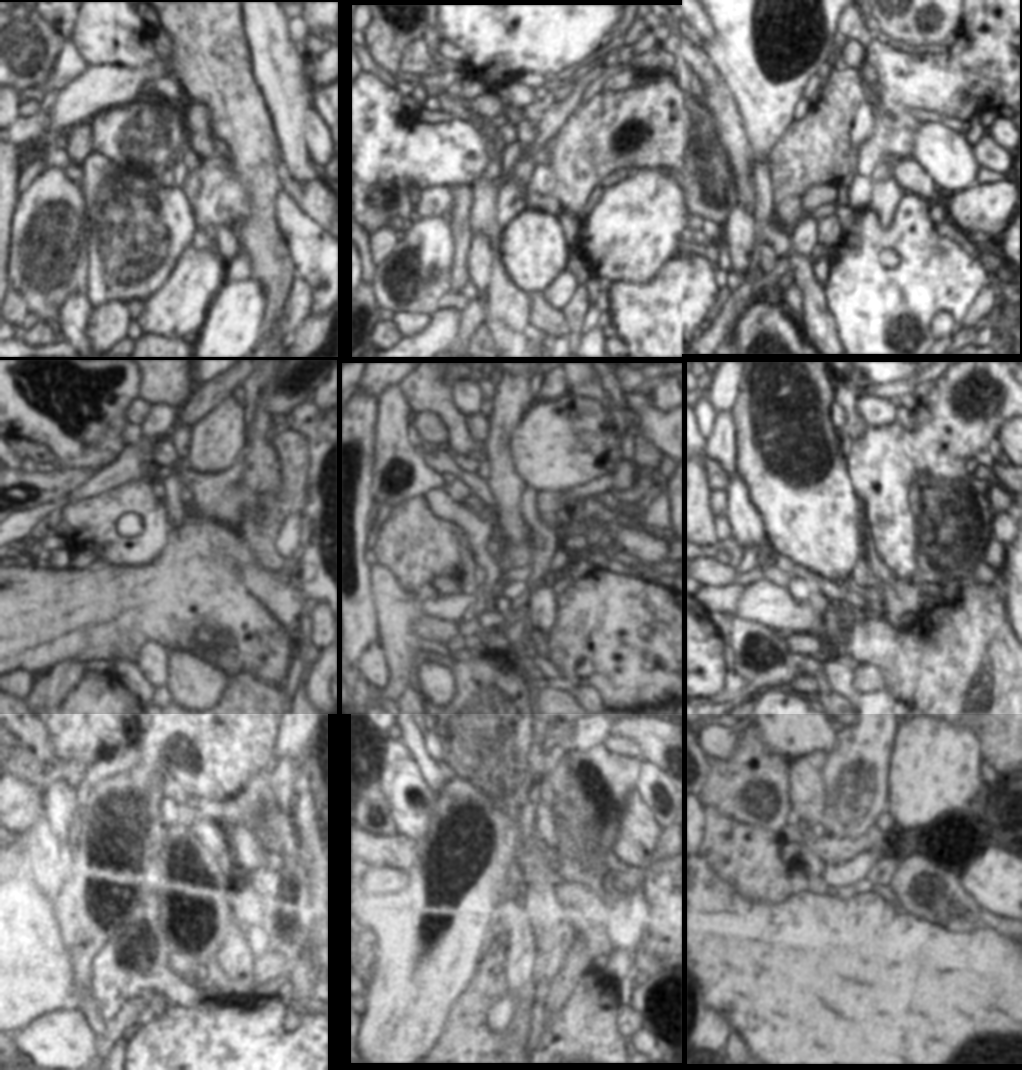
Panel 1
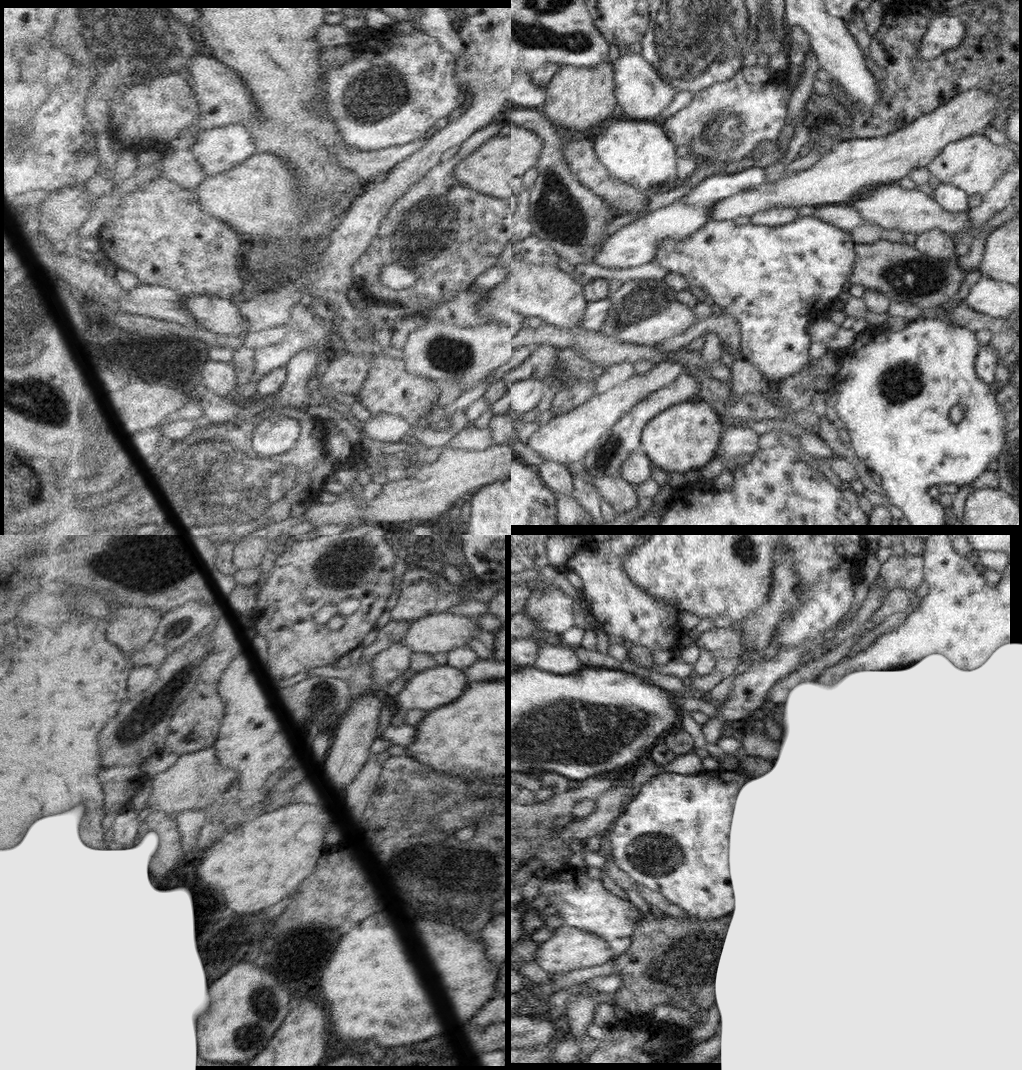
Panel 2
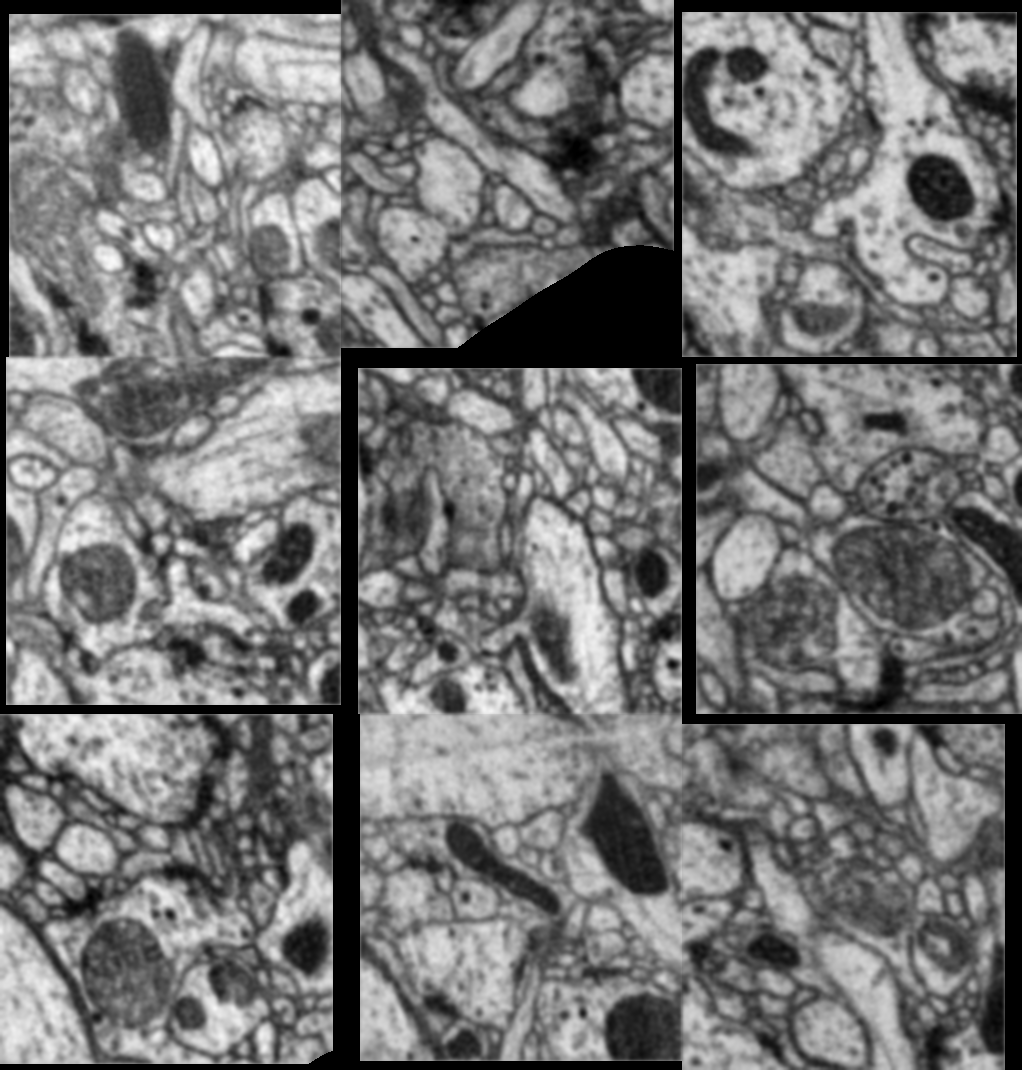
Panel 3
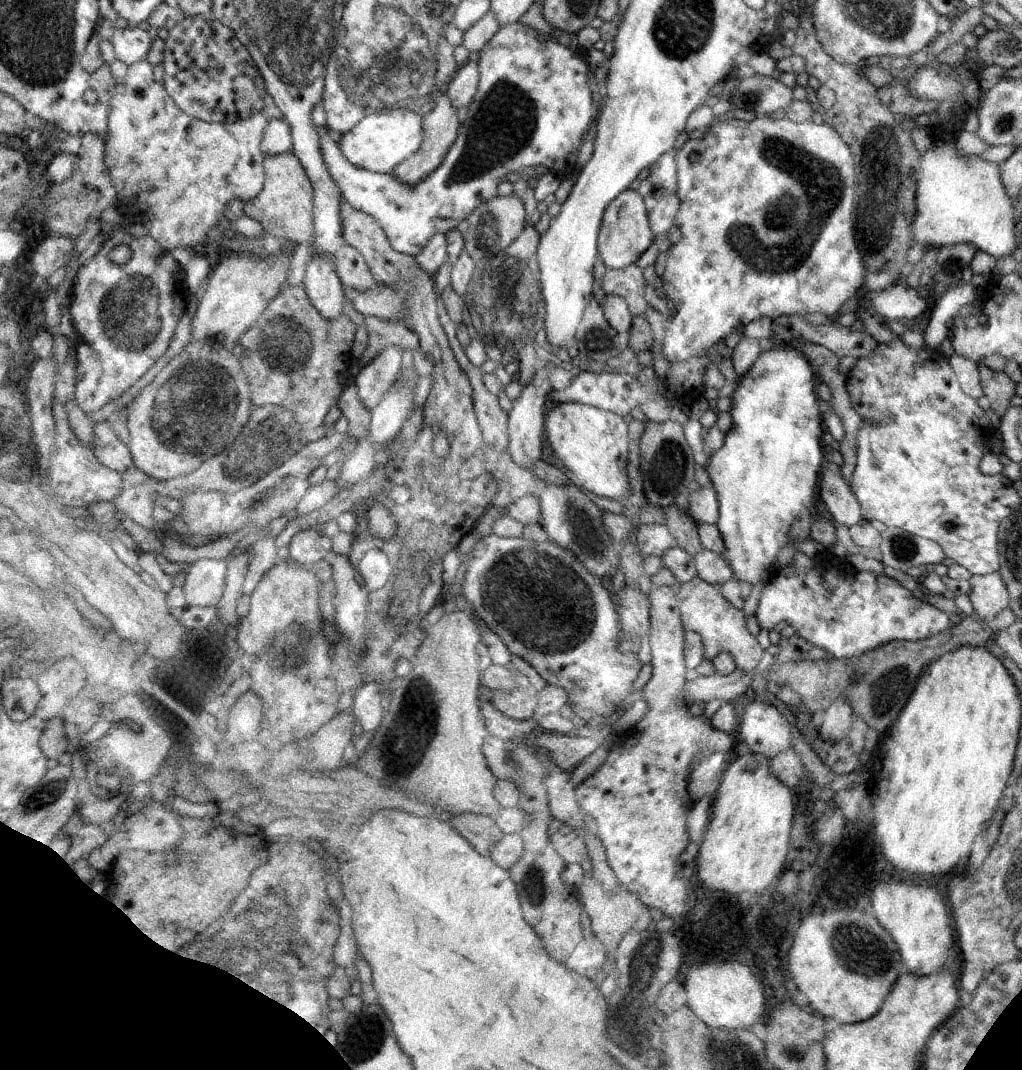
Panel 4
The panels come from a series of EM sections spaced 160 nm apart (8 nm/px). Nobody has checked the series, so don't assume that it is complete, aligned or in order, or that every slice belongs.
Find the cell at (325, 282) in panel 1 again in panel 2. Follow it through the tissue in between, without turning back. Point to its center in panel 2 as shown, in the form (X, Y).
(637, 244)

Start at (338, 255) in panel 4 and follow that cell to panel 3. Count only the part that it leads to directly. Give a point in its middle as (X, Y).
(952, 810)

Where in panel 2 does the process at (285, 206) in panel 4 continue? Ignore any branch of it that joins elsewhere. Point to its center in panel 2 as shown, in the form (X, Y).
(578, 99)

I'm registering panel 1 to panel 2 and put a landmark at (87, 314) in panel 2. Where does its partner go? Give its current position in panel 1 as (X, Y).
(292, 833)

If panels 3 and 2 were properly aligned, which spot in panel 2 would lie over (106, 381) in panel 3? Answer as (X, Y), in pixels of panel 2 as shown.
(121, 72)

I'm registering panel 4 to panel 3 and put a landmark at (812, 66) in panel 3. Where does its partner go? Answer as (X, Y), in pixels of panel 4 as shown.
(688, 192)

